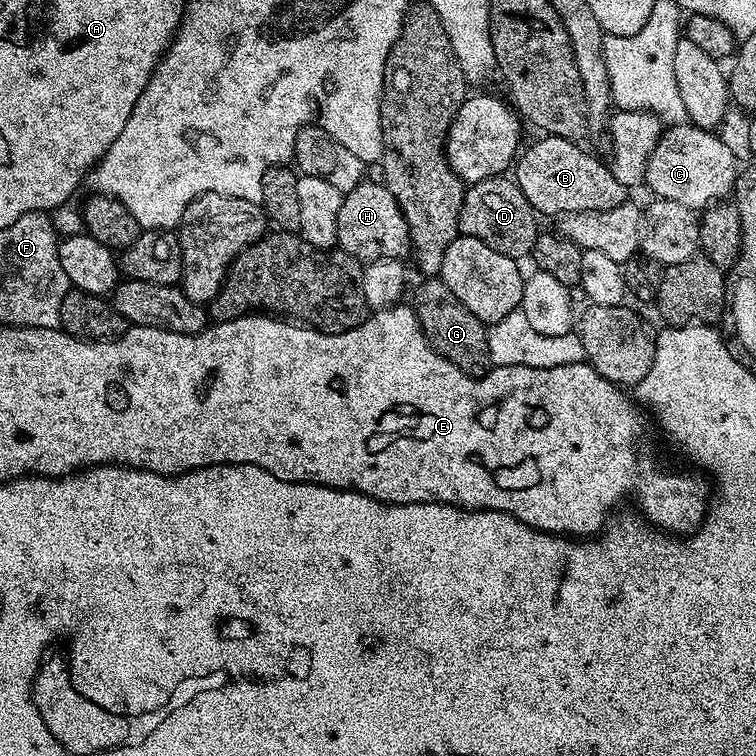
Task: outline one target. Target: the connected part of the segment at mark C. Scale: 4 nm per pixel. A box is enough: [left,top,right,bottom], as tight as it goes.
[644,122,737,210]

